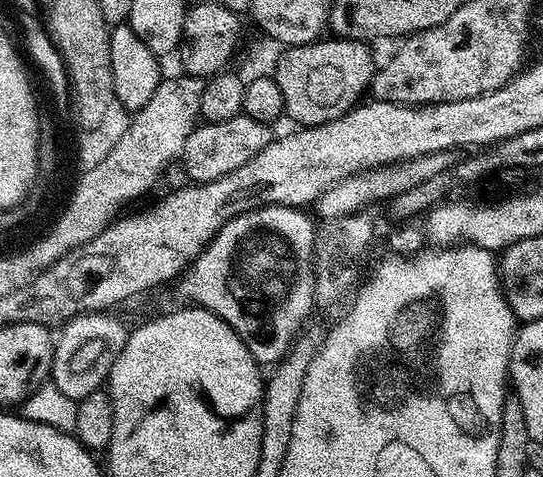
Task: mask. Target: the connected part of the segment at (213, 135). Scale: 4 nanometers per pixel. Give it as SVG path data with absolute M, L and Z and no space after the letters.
M247 114L232 116L232 120L223 122L203 121L194 127L188 136L180 155L180 163L186 169L186 174L191 183L211 182L220 180L220 176L228 176L228 172L236 172L240 164L248 164L252 156L264 152L268 144L275 141L271 127L260 120L252 120Z

